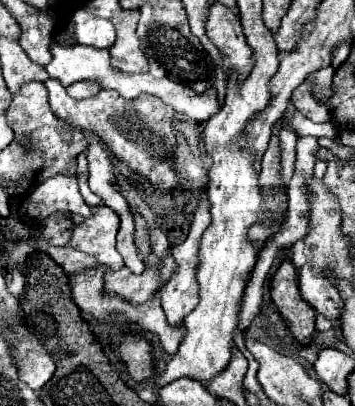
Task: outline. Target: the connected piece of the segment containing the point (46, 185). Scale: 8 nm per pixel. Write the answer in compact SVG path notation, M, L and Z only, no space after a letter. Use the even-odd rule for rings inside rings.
M58 174L40 182L26 198L26 204L22 208L22 216L26 220L42 220L54 212L82 214L86 218L92 216L92 210L86 206L78 192L76 176Z

